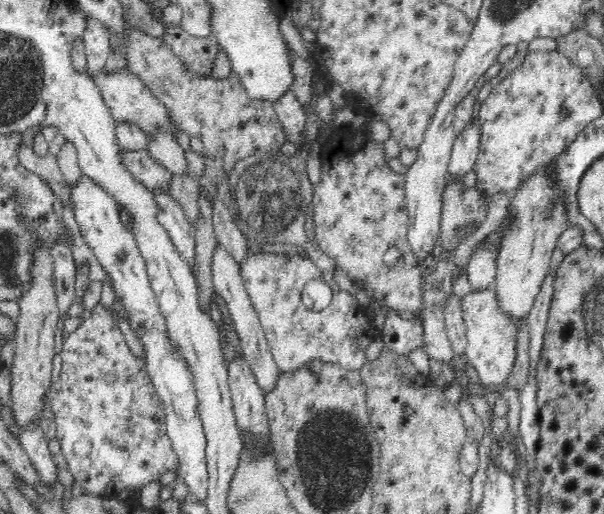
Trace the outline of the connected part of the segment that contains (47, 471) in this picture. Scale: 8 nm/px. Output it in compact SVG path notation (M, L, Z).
M35 422L27 424L20 431L18 440L35 466L42 483L53 489L53 485L60 480L59 474L57 474L58 467L51 457L47 446L48 441L45 440L39 424L35 424Z

